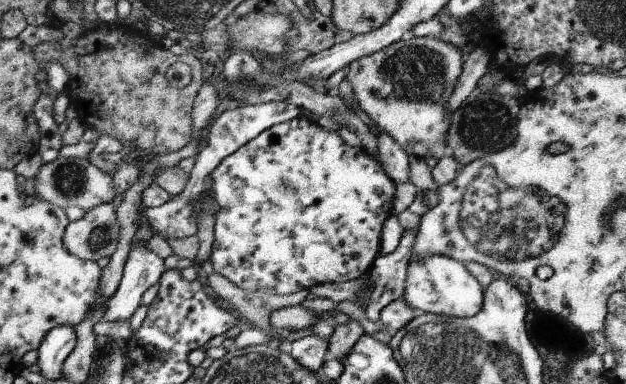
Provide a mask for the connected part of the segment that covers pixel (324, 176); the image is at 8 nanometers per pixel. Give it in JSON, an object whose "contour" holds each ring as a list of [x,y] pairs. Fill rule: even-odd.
{"contour":[[[302,116],[259,133],[253,140],[226,156],[206,181],[204,192],[207,190],[209,198],[217,207],[213,212],[213,242],[210,256],[214,273],[226,278],[245,292],[259,291],[270,295],[290,295],[297,291],[310,290],[317,285],[340,283],[368,275],[374,258],[382,253],[379,252],[382,224],[392,213],[393,196],[396,192],[396,185],[362,147],[346,145],[335,131],[326,131],[318,127],[317,123],[310,122]]]}

